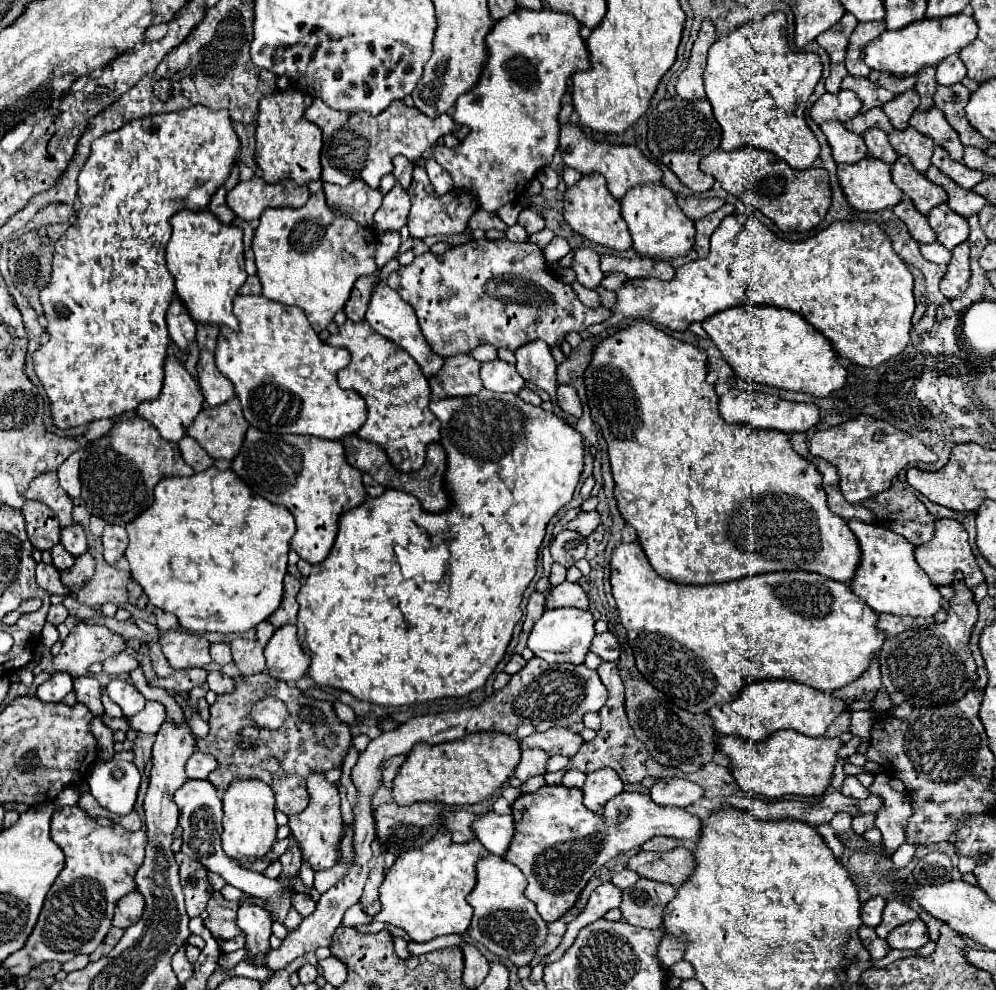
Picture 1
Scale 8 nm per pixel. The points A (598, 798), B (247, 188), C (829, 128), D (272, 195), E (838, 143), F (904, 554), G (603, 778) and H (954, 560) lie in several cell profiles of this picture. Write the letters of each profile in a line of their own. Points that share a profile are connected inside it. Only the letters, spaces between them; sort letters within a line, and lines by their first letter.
A G
B D
C E
F
H

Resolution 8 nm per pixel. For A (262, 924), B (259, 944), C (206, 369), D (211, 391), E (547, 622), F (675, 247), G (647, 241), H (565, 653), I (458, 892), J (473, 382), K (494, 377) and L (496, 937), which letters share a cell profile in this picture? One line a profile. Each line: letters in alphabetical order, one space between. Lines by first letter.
A B
C D
E H
F G
I
J
K
L

